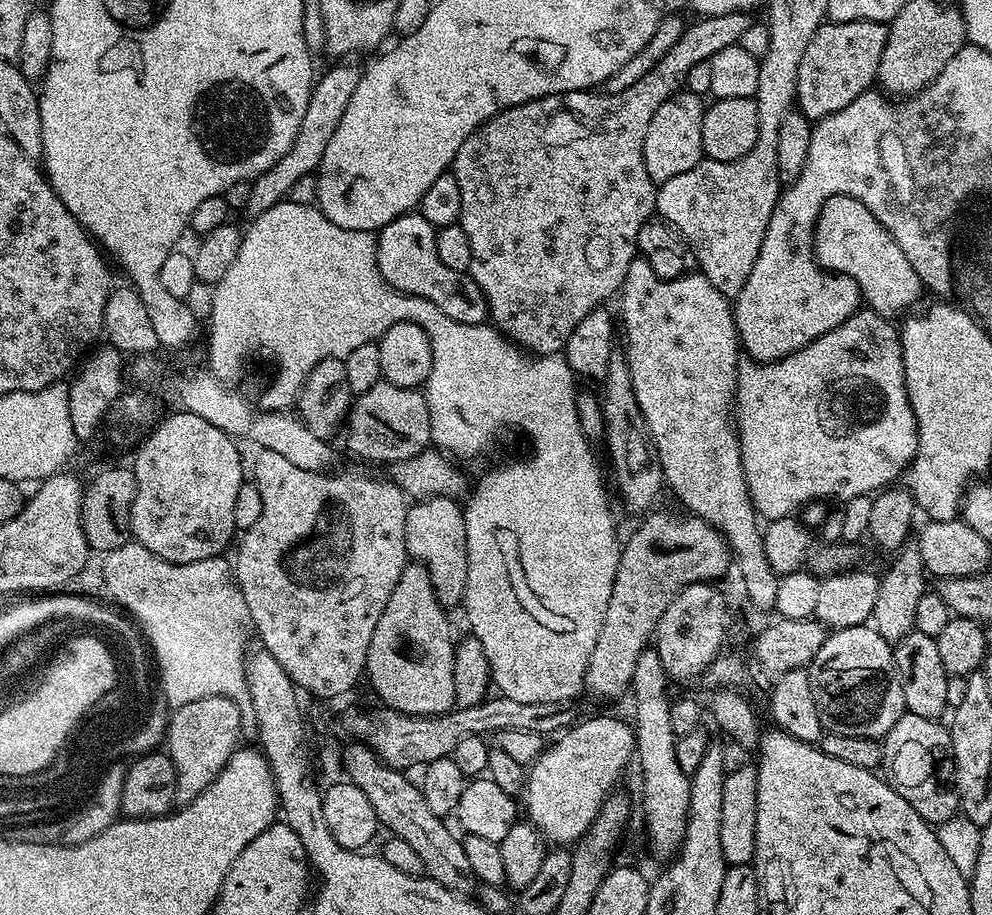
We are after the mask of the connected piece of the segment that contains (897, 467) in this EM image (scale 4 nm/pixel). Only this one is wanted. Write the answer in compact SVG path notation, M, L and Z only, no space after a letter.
M857 310L850 318L846 318L846 322L834 326L834 330L822 334L814 342L810 342L802 350L798 350L786 358L773 360L771 364L761 364L751 358L745 359L736 370L734 423L736 435L740 437L740 457L748 493L757 513L765 521L791 517L796 512L795 508L800 508L803 504L810 503L811 500L828 500L833 496L836 502L845 502L856 495L872 494L899 481L896 479L899 476L901 479L902 473L914 458L918 446L918 434L916 433L916 419L912 413L912 407L908 404L906 394L902 346L897 325L889 317L880 316L877 312Z

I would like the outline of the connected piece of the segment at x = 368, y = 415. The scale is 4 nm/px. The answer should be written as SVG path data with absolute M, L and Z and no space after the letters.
M383 378L370 386L370 390L359 393L353 399L352 406L348 410L346 421L346 433L348 432L348 448L356 456L364 460L377 460L380 464L391 466L398 460L405 460L425 451L432 444L432 431L430 430L430 410L423 391L415 388L403 388L394 386Z

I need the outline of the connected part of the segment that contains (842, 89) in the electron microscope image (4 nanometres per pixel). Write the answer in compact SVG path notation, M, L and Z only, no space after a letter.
M859 20L858 22L825 22L820 25L814 38L810 38L810 46L806 46L806 54L802 54L802 62L798 65L798 86L796 87L795 107L810 121L821 120L838 110L842 106L850 106L858 94L869 91L876 80L878 62L882 62L882 50L886 50L888 24L873 20Z

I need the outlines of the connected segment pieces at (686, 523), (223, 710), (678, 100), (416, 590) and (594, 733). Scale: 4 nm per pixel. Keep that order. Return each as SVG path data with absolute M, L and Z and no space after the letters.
M652 510L643 517L644 521L623 541L618 566L614 574L614 586L610 590L610 602L606 606L606 614L602 618L602 630L598 630L598 642L594 642L594 650L590 653L590 662L586 666L584 688L592 696L601 696L608 700L611 696L620 696L629 691L634 678L634 665L649 647L662 614L666 614L666 606L686 587L687 584L702 584L719 581L719 576L730 572L733 563L728 543L714 526L697 516L683 514L675 516L672 512L656 512Z
M203 696L194 702L186 702L171 713L166 733L166 751L174 762L177 805L183 806L198 798L198 794L202 794L224 769L241 743L240 712L241 705L235 700L225 696Z
M681 90L666 98L666 102L658 106L654 118L650 118L644 143L644 161L650 178L657 185L666 183L670 178L678 178L678 174L686 174L686 170L705 159L702 146L702 118L705 107L705 101L701 97Z
M409 562L404 565L402 575L398 578L398 586L394 586L394 591L390 594L390 602L386 602L386 610L382 610L382 618L378 618L378 626L374 626L374 638L370 638L370 650L368 657L364 663L366 669L366 680L372 683L374 691L380 695L379 700L385 707L392 708L399 714L408 716L436 716L442 715L444 712L453 710L456 703L454 692L454 658L457 641L452 638L452 624L448 621L449 613L444 605L438 602L438 598L434 594L434 586L430 582L430 574L420 564Z
M596 716L593 720L581 719L567 730L561 731L556 740L547 745L537 760L528 768L528 787L522 793L522 800L528 803L527 819L545 841L552 846L572 846L585 836L598 816L604 801L617 787L616 779L624 772L628 763L633 763L636 750L636 734L631 723L616 716Z

